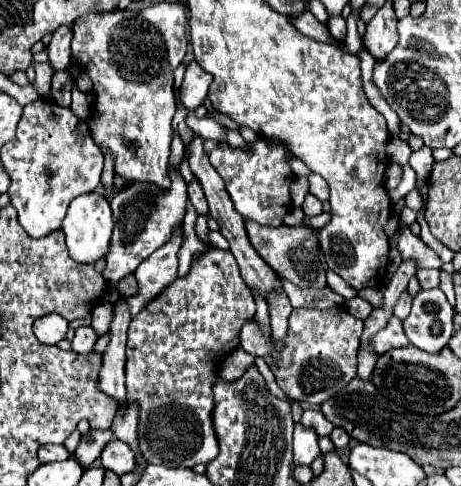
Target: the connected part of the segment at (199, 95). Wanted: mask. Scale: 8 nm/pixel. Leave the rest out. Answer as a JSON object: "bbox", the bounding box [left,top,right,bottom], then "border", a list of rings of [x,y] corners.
{"bbox":[180,61,212,111],"border":[[[192,61],[186,67],[184,83],[180,87],[180,101],[184,103],[184,107],[188,111],[194,111],[196,107],[200,107],[204,103],[204,99],[208,97],[210,81],[212,81],[210,73],[206,73],[202,67],[198,67],[196,61]]]}

